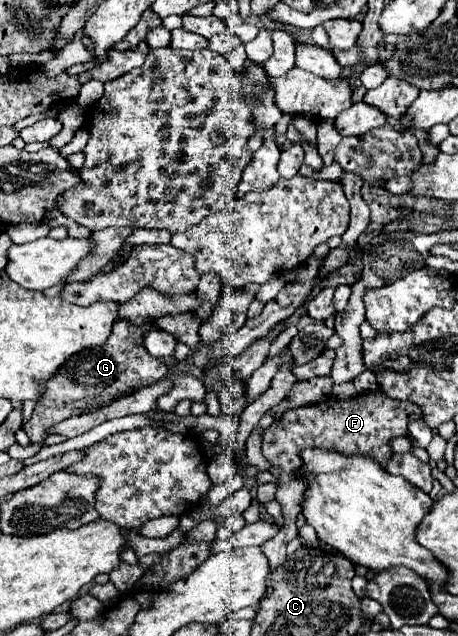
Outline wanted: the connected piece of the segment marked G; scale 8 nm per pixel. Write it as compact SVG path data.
M115 322L109 340L103 346L81 350L73 354L51 380L47 380L45 396L35 406L31 418L23 424L23 430L31 438L31 442L39 442L45 438L45 430L73 414L83 414L85 406L95 406L97 402L111 402L123 392L135 390L137 386L149 386L167 376L167 366L153 358L143 342L143 332L129 322Z

